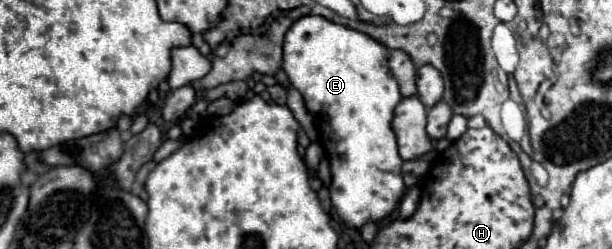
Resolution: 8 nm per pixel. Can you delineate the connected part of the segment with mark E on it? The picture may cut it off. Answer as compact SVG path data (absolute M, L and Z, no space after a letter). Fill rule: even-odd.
M302 17L286 33L282 69L302 93L308 113L328 133L332 171L330 197L350 229L388 217L406 193L402 157L392 131L394 109L402 101L396 77L388 67L390 49L370 35L332 23L324 17Z

